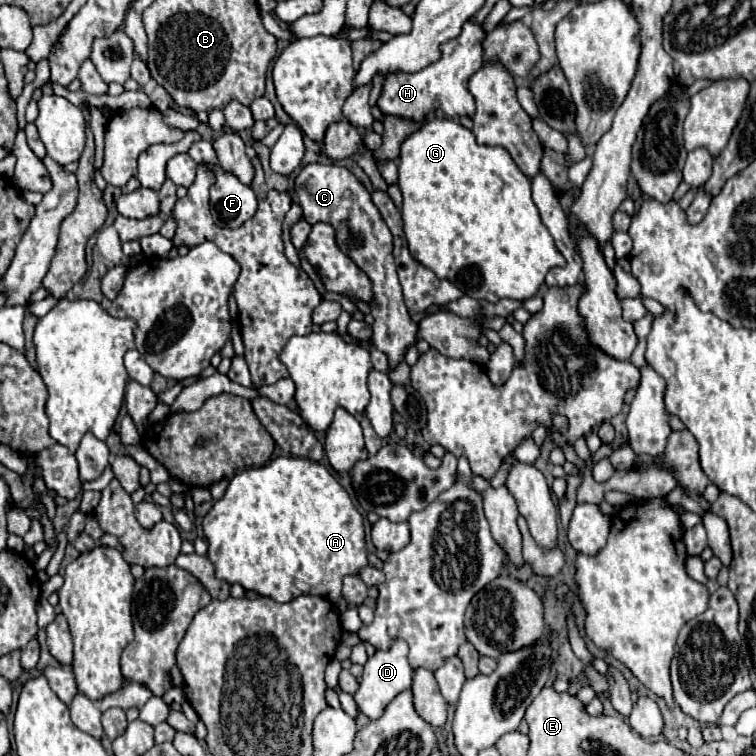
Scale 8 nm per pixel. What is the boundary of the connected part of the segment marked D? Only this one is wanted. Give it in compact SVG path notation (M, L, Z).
M395 639L387 651L377 649L375 655L369 657L369 661L365 663L365 671L361 675L361 685L359 685L359 691L355 693L355 701L361 713L365 713L369 719L377 719L381 711L385 711L387 703L391 703L401 691L411 687L413 667L407 661L407 653L409 653L407 643L403 639Z

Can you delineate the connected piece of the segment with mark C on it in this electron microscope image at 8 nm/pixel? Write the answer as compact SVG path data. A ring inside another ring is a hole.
M305 165L295 179L295 191L299 203L303 207L303 219L313 223L325 221L331 223L337 231L337 243L341 249L369 275L373 281L375 299L369 303L371 315L375 317L373 323L373 345L389 357L389 365L395 367L405 357L405 349L415 343L417 325L411 321L407 307L403 303L399 277L395 271L393 259L393 235L385 225L381 213L371 201L369 191L365 185L345 167L339 165Z

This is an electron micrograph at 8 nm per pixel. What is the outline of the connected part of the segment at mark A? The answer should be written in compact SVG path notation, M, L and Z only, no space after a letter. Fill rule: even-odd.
M277 457L263 467L237 473L225 489L225 495L215 501L211 511L203 517L203 533L209 543L207 557L215 565L219 579L239 583L277 603L287 603L309 593L337 603L341 599L343 577L355 575L367 565L361 513L353 507L347 491L321 463L303 457Z

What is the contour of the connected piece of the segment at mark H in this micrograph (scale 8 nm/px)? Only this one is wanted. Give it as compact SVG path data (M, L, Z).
M467 21L463 25L463 31L457 39L445 43L441 47L443 55L439 61L423 67L417 73L393 73L385 77L383 93L377 101L377 107L385 115L401 115L415 121L421 121L431 109L441 109L447 117L455 115L473 115L475 111L475 99L469 93L467 81L469 77L483 67L483 41L487 31L481 23Z

